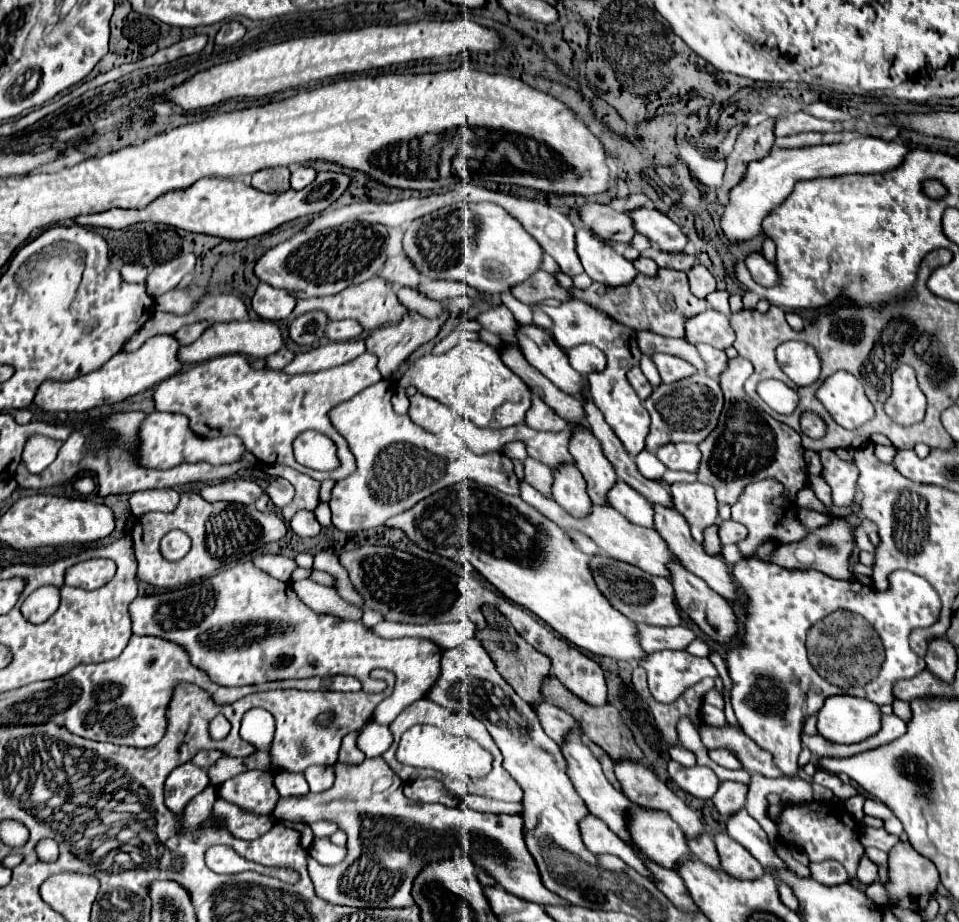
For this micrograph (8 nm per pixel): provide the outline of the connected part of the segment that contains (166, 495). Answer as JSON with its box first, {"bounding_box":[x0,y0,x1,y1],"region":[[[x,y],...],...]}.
{"bounding_box":[130,487,180,517],"region":[[[172,487],[146,489],[130,495],[130,509],[136,517],[142,517],[148,511],[174,511],[180,500],[180,494]]]}

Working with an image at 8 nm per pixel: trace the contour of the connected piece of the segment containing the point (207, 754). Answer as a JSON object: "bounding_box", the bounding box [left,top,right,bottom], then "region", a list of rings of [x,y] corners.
{"bounding_box":[192,749,224,767],"region":[[[204,749],[204,751],[200,751],[200,753],[196,753],[196,757],[192,759],[192,763],[194,765],[198,765],[198,767],[210,767],[210,765],[214,765],[220,757],[222,757],[224,753],[220,753],[220,751],[214,751],[214,749]]]}

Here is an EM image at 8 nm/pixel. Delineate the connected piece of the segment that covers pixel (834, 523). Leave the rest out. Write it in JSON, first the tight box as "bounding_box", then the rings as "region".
{"bounding_box":[772,517,854,579],"region":[[[834,517],[830,519],[828,525],[822,525],[818,529],[808,531],[808,535],[802,541],[796,543],[786,543],[780,545],[772,557],[772,561],[780,567],[786,569],[818,569],[826,575],[832,575],[834,579],[854,579],[852,569],[850,569],[850,555],[854,549],[854,535],[852,535],[852,525],[844,517]]]}

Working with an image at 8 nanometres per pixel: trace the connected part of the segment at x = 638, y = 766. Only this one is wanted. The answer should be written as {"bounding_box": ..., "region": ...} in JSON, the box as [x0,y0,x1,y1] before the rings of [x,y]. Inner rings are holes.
{"bounding_box":[614,761,704,839],"region":[[[620,761],[620,763],[616,763],[614,771],[616,771],[616,777],[618,777],[620,785],[622,785],[624,795],[632,803],[636,803],[636,805],[640,805],[644,809],[652,809],[652,811],[666,811],[680,825],[680,829],[684,831],[684,835],[688,839],[696,839],[698,835],[704,833],[704,827],[702,827],[700,819],[696,817],[696,813],[678,795],[674,795],[648,767],[644,767],[642,763],[636,763],[636,761]]]}

